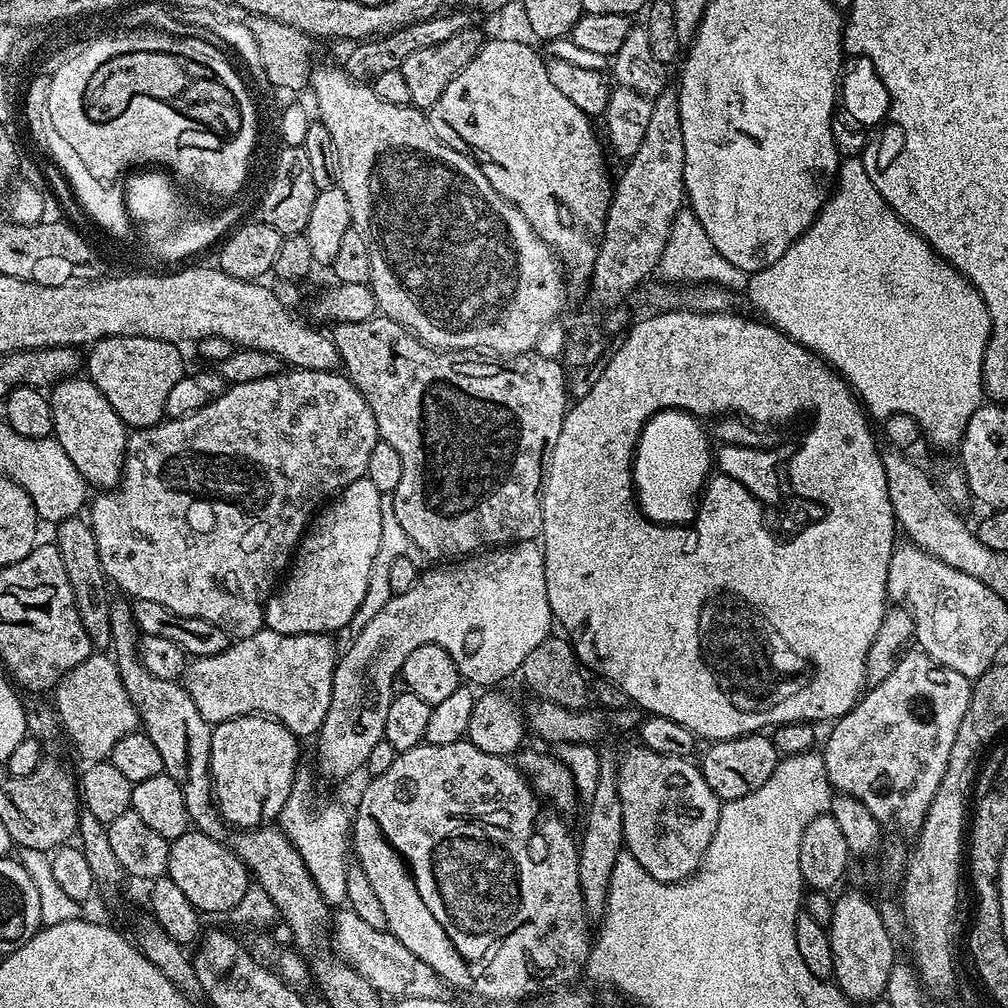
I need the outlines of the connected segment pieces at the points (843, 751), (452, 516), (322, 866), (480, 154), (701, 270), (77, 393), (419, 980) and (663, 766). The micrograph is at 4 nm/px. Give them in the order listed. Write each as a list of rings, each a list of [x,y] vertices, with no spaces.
[[[919,650],[905,651],[904,655],[900,657],[900,661],[894,666],[894,670],[890,670],[890,674],[886,674],[886,678],[882,678],[882,682],[871,685],[857,700],[856,705],[829,727],[832,729],[828,732],[828,741],[825,742],[824,748],[822,744],[822,755],[828,781],[832,784],[833,789],[837,793],[858,798],[858,802],[862,802],[862,806],[866,806],[866,810],[870,810],[870,814],[874,814],[874,818],[882,826],[897,824],[908,835],[908,838],[915,837],[930,810],[930,802],[934,802],[934,794],[938,794],[942,774],[946,774],[946,762],[950,762],[950,746],[954,746],[954,738],[958,734],[958,726],[962,726],[966,706],[970,706],[972,685],[973,681],[967,680],[962,674],[958,674],[958,670],[950,670],[950,666],[942,666],[934,658],[926,655],[925,652]]]
[[[383,314],[374,315],[366,321],[342,321],[331,329],[330,335],[340,354],[343,371],[362,394],[362,398],[366,398],[370,410],[374,410],[374,422],[380,431],[380,439],[394,446],[394,451],[402,457],[402,482],[398,482],[390,499],[398,523],[412,539],[413,549],[421,548],[426,555],[440,560],[436,562],[444,562],[449,558],[467,558],[493,546],[511,546],[518,540],[536,540],[543,533],[540,498],[546,471],[546,453],[552,449],[554,442],[558,442],[558,434],[562,434],[564,415],[570,407],[568,388],[564,385],[564,368],[559,359],[551,360],[537,354],[525,354],[509,359],[505,368],[495,368],[492,364],[484,364],[480,368],[478,361],[468,360],[472,358],[457,358],[447,350],[428,347],[413,332]]]
[[[304,778],[292,785],[292,793],[278,817],[279,827],[302,854],[306,870],[314,878],[322,898],[330,906],[343,905],[347,898],[346,874],[350,863],[350,816],[336,804],[312,804],[312,792]]]
[[[485,39],[476,57],[456,75],[454,82],[450,82],[446,90],[442,90],[438,102],[434,102],[434,106],[427,109],[426,115],[434,134],[438,134],[438,138],[442,138],[446,146],[466,154],[474,163],[480,165],[482,174],[486,174],[490,186],[494,186],[494,190],[498,190],[502,198],[509,200],[524,215],[526,222],[530,222],[534,234],[538,234],[538,238],[542,238],[542,242],[546,242],[546,246],[550,246],[555,252],[557,260],[562,265],[567,283],[571,287],[573,284],[574,287],[580,288],[583,284],[585,287],[592,279],[592,267],[596,264],[596,250],[600,247],[600,237],[604,234],[604,219],[608,213],[608,206],[612,202],[610,176],[608,180],[608,168],[604,165],[604,152],[600,149],[600,140],[596,137],[595,130],[592,129],[593,121],[585,112],[578,110],[574,102],[564,97],[554,86],[554,82],[550,82],[548,65],[545,57],[541,56],[530,45],[523,44],[520,40]]]
[[[681,210],[670,226],[670,234],[666,242],[666,250],[662,250],[662,258],[658,269],[661,281],[672,286],[691,286],[694,284],[716,284],[726,289],[729,294],[743,293],[748,287],[749,273],[738,270],[734,262],[726,262],[722,254],[714,247],[714,242],[702,230],[702,222],[691,210]]]
[[[87,378],[76,379],[58,380],[51,385],[52,436],[62,446],[62,450],[66,450],[66,458],[74,462],[78,474],[82,474],[85,482],[96,490],[111,490],[119,484],[120,475],[124,472],[124,455],[130,432],[122,422],[122,418],[118,418],[118,414],[110,406],[110,402],[106,402],[98,386],[94,386]]]
[[[351,910],[335,913],[330,924],[330,940],[345,964],[362,974],[377,992],[388,998],[438,998],[445,999],[449,985],[433,968],[426,966],[418,954],[410,954],[402,942],[389,931],[376,930]]]
[[[636,746],[619,757],[617,770],[618,797],[622,804],[623,847],[658,882],[679,884],[688,879],[703,862],[707,847],[718,826],[722,802],[706,786],[706,778],[695,763],[683,756],[655,753],[643,746]]]

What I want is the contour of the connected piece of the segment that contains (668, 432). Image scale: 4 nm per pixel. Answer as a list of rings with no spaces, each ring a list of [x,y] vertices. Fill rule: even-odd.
[[[660,409],[651,417],[651,419],[647,421],[647,423],[644,424],[643,430],[640,432],[640,437],[634,446],[633,487],[640,512],[642,512],[645,519],[651,520],[652,523],[663,524],[665,526],[682,526],[691,523],[692,520],[695,519],[700,493],[703,491],[707,478],[710,474],[710,471],[708,472],[710,468],[710,444],[700,424],[701,421],[697,417],[692,415],[692,413],[684,411],[683,409]]]

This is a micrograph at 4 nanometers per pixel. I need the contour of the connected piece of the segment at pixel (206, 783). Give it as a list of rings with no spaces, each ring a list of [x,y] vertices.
[[[116,598],[112,601],[110,634],[110,652],[116,661],[116,669],[120,671],[122,686],[126,686],[126,694],[130,694],[130,702],[134,702],[136,713],[140,715],[142,731],[150,738],[150,742],[154,742],[154,746],[158,746],[158,755],[162,758],[164,767],[163,775],[178,782],[182,798],[186,798],[189,821],[207,836],[224,840],[226,824],[216,806],[210,770],[213,725],[202,718],[198,706],[194,706],[194,698],[190,698],[183,683],[154,678],[154,674],[150,674],[150,670],[142,666],[138,651],[138,629],[132,617],[131,603],[127,599]]]

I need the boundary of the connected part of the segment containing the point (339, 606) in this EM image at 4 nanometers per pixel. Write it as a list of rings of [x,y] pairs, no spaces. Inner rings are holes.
[[[367,478],[355,480],[313,515],[304,535],[300,537],[286,575],[264,605],[264,627],[283,636],[311,632],[336,634],[339,628],[340,631],[347,629],[350,618],[354,618],[358,606],[362,606],[362,598],[366,598],[366,590],[370,586],[370,570],[374,570],[374,558],[378,558],[378,546],[382,546],[384,499],[374,482]]]

